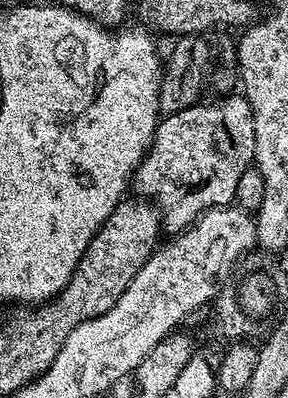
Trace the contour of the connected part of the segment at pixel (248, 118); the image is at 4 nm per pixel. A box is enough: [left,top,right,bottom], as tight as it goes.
[133,96,255,236]

